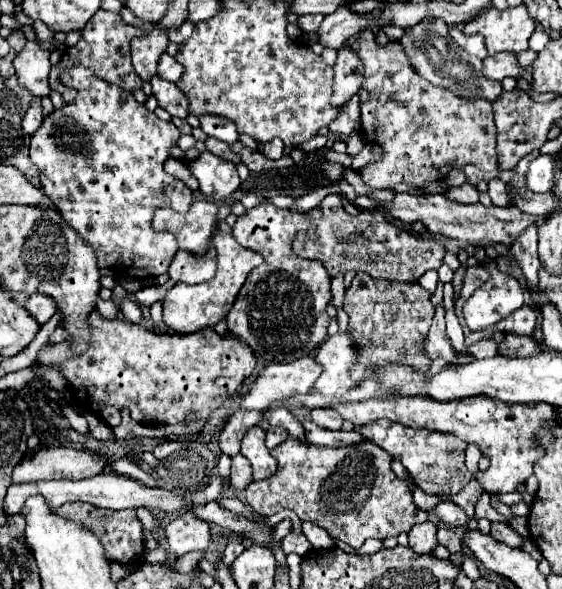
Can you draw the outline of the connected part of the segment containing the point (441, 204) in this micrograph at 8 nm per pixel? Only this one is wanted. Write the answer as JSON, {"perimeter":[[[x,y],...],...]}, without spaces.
{"perimeter":[[[396,194],[396,198],[392,202],[382,204],[384,208],[390,210],[390,214],[394,216],[394,220],[400,220],[402,224],[412,224],[416,220],[424,222],[424,226],[428,228],[428,232],[432,234],[442,234],[460,242],[470,242],[474,246],[496,246],[496,244],[512,244],[512,240],[526,230],[530,224],[540,226],[546,216],[528,216],[524,212],[520,212],[516,206],[482,206],[478,204],[458,204],[450,198],[446,198],[444,194],[434,194],[434,196],[412,196],[412,194]]]}

